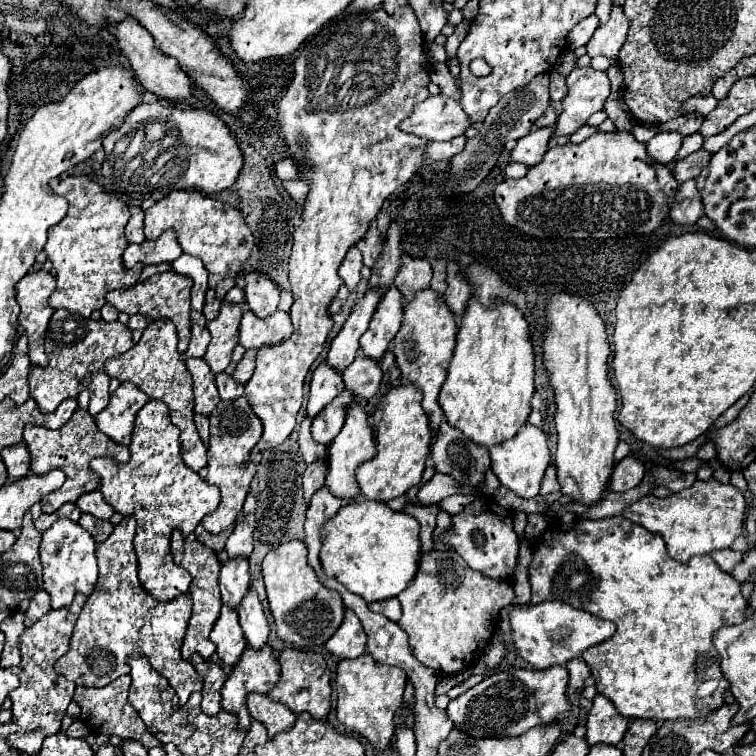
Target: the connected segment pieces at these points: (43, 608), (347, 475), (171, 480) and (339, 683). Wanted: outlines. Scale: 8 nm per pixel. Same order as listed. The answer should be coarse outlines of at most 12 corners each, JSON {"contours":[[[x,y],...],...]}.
{"contours":[[[38,591],[26,611],[26,627],[34,625],[48,609],[50,597]],[[356,399],[328,449],[326,487],[360,493],[354,471],[376,455],[368,415]],[[162,401],[138,411],[128,463],[90,469],[136,517],[138,577],[158,601],[186,593],[174,529],[190,535],[220,489],[184,465]],[[368,653],[336,667],[348,733],[388,749],[406,673]]]}

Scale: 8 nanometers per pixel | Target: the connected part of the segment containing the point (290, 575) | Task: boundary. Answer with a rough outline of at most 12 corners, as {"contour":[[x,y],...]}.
{"contour":[[288,541],[262,563],[278,637],[324,645],[342,625],[338,591]]}

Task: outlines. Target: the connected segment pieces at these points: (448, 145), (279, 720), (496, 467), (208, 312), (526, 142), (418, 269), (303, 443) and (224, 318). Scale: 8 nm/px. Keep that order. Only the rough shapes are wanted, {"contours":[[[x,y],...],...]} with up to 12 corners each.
{"contours":[[[466,137],[444,143],[430,143],[426,157],[448,161],[466,147]],[[252,693],[248,709],[268,739],[292,729],[296,715],[268,695]],[[524,425],[490,449],[492,471],[522,499],[540,491],[546,433]],[[214,291],[206,293],[204,317],[214,319],[222,301]],[[550,127],[530,131],[510,151],[510,161],[534,167],[542,161]],[[404,255],[394,285],[404,301],[430,287],[428,259]],[[310,419],[300,425],[300,453],[310,465],[326,461],[326,447],[314,443]],[[222,305],[208,321],[212,341],[204,359],[222,373],[238,345],[244,305]]]}

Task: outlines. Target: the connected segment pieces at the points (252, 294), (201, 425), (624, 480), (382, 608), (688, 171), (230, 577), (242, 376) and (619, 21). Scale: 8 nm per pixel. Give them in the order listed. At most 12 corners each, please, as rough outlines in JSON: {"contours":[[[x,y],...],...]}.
{"contours":[[[246,273],[246,303],[258,317],[278,309],[280,289]],[[194,415],[202,441],[210,443],[208,417]],[[632,455],[614,467],[610,491],[628,491],[642,481],[646,467]],[[394,599],[372,603],[372,611],[398,621],[400,603]],[[704,149],[694,151],[672,169],[680,183],[696,179],[710,163]],[[230,559],[220,571],[222,603],[236,609],[250,589],[248,561]],[[248,349],[232,377],[246,383],[254,373],[256,349]],[[622,7],[586,43],[588,55],[616,61],[626,41],[628,19]]]}

